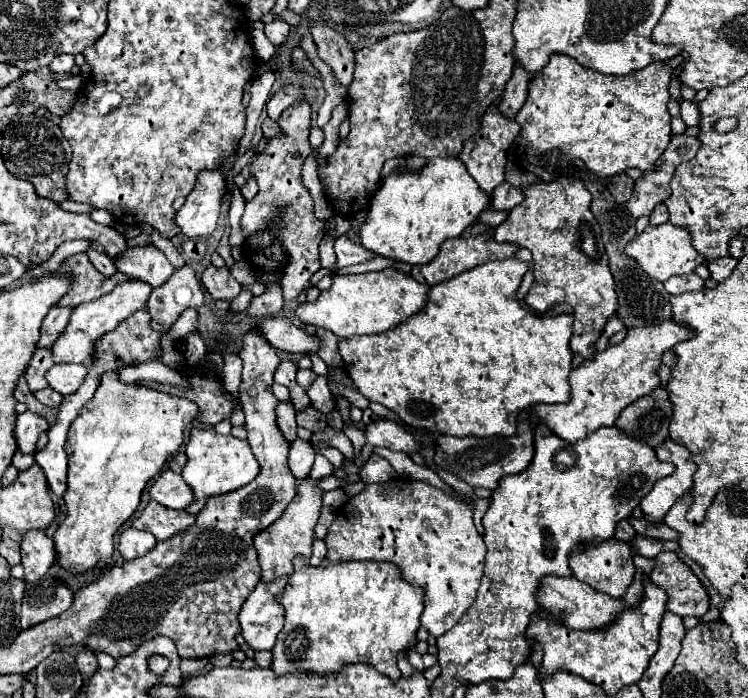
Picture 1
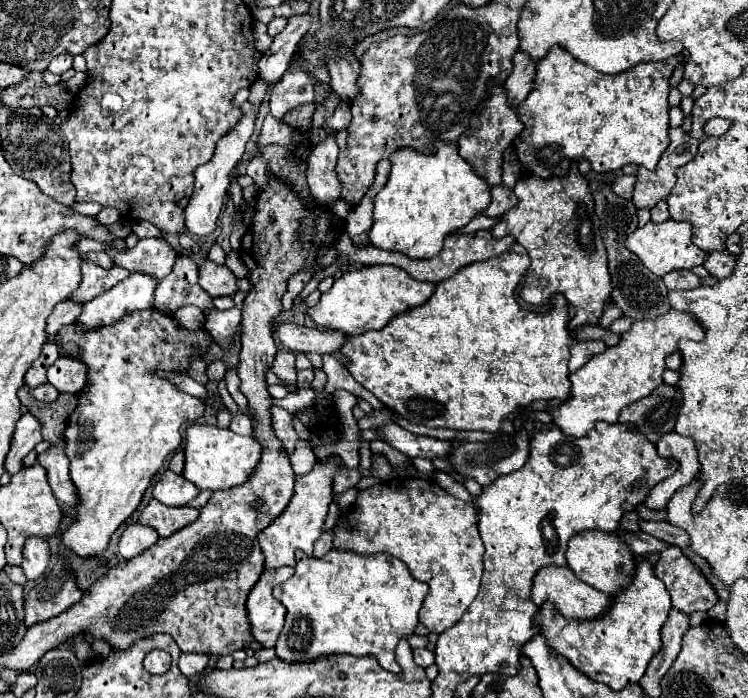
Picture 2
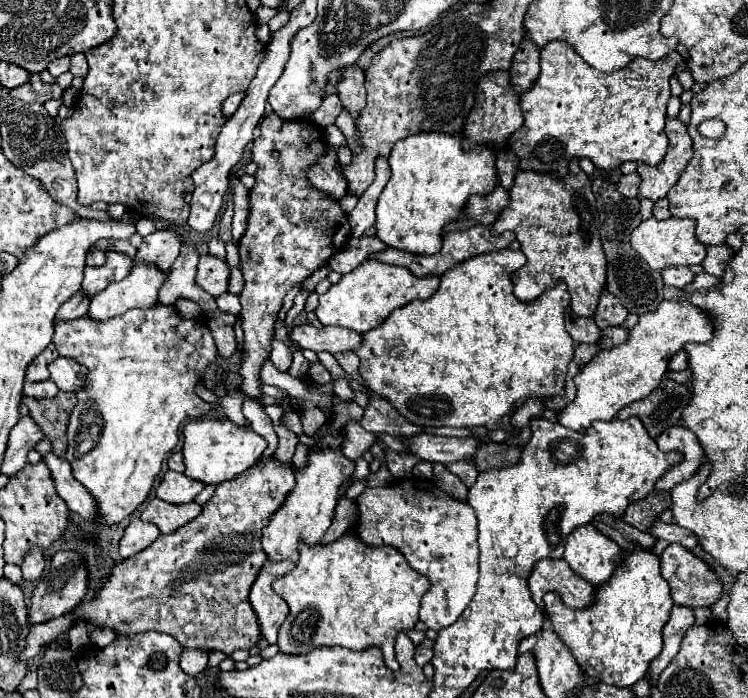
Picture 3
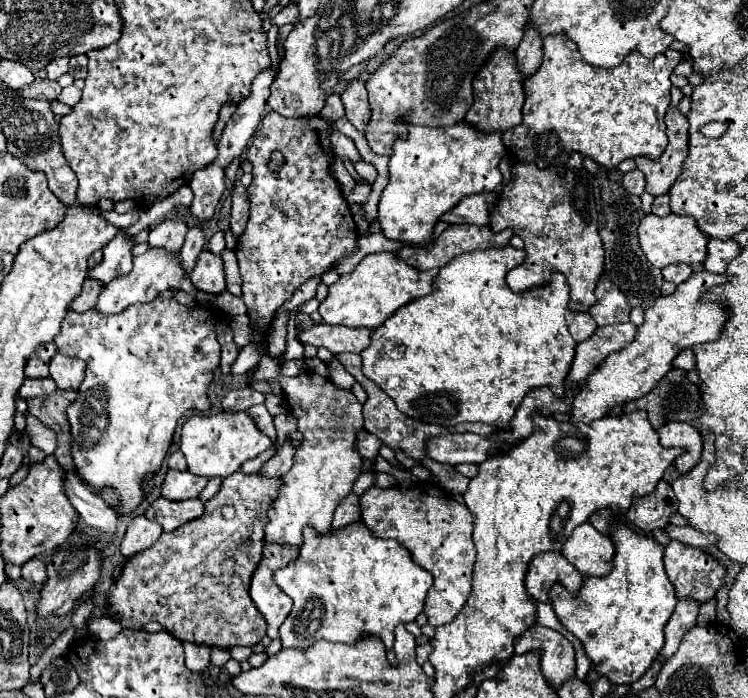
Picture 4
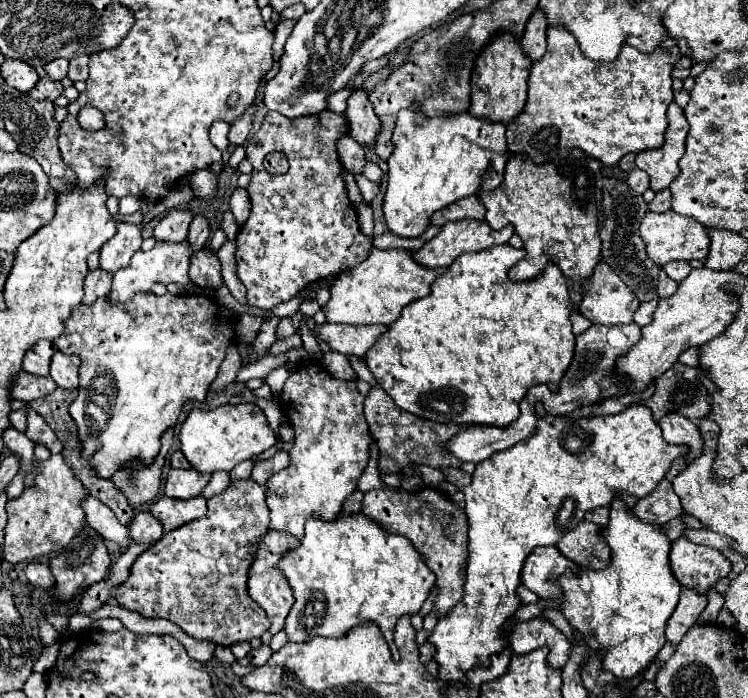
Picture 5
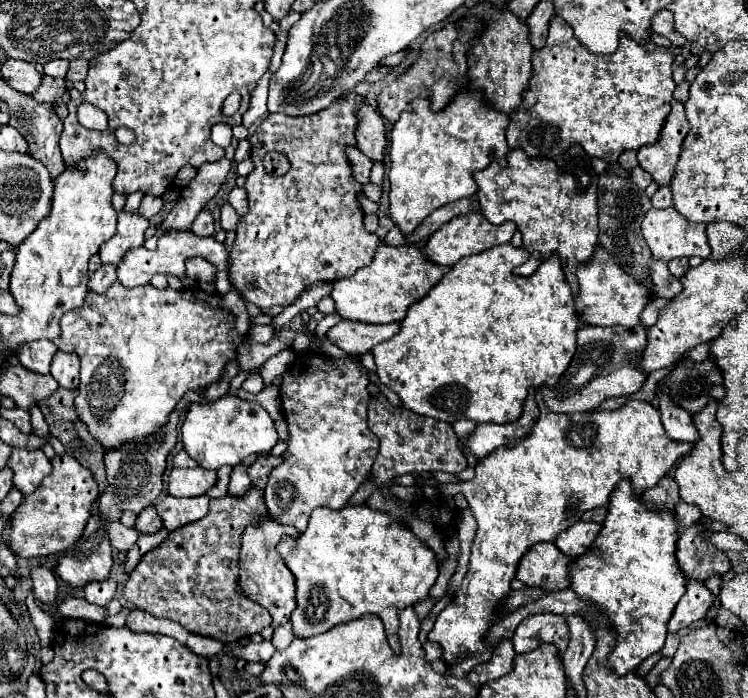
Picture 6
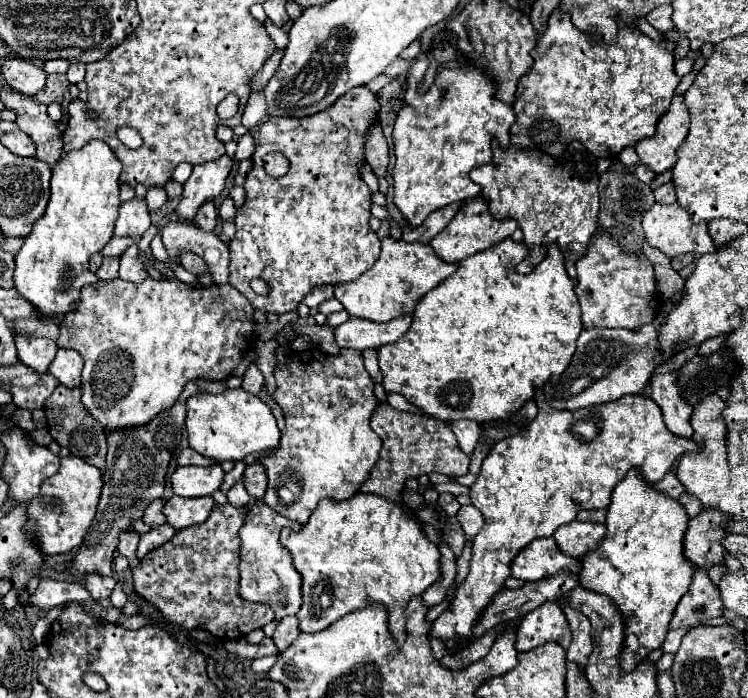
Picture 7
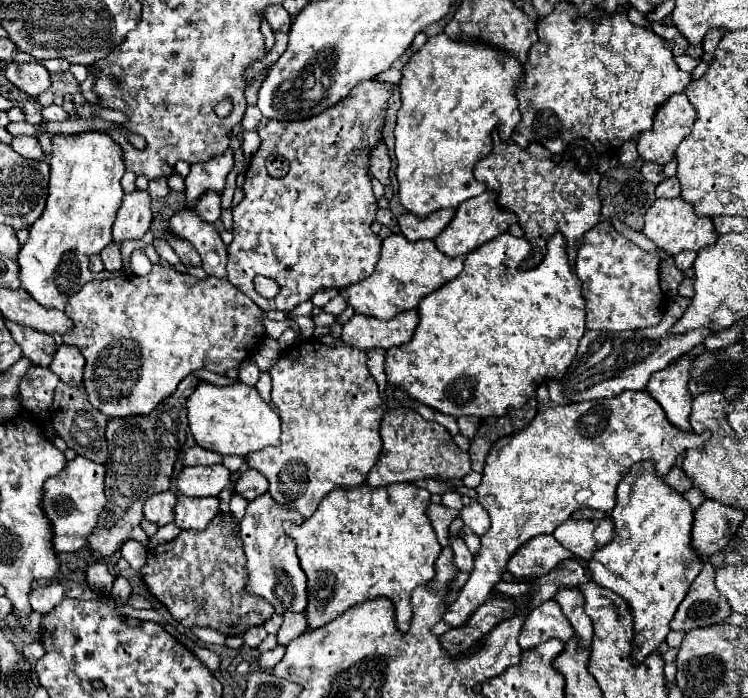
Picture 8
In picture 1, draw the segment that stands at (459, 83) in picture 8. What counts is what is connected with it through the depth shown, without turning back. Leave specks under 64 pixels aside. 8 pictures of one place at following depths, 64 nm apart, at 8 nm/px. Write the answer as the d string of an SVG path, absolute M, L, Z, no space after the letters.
M430 158L428 166L420 172L408 172L402 176L394 174L384 178L382 188L370 200L364 224L358 228L360 244L382 258L406 264L428 264L434 260L444 240L462 236L464 230L472 226L478 214L486 208L488 198L484 198L484 192L480 192L480 188L476 188L476 182L472 180L472 176L468 176L468 170L464 168L464 164L460 164L458 158Z

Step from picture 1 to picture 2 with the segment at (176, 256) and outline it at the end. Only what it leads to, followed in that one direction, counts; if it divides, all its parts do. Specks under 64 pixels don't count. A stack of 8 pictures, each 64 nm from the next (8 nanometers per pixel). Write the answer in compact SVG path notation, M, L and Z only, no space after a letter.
M136 221L132 223L132 231L140 238L163 237L162 232L148 221Z

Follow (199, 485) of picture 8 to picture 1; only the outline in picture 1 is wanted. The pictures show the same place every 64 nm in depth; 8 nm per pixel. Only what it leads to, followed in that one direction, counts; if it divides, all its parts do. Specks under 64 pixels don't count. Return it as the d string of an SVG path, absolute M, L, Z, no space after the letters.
M166 470L160 474L160 478L150 488L150 498L158 504L174 510L186 510L186 506L192 502L192 490L182 480L180 474Z

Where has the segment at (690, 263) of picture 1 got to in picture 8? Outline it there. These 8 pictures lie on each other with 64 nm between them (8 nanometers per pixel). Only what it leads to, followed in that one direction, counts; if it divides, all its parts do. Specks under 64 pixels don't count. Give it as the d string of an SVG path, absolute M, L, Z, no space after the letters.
M656 200L646 216L644 216L646 224L644 224L644 234L660 248L664 250L666 254L674 256L682 250L702 250L710 244L714 244L718 238L716 238L716 232L712 232L712 220L700 220L700 216L692 214L692 208L688 208L688 204L684 204L684 200Z

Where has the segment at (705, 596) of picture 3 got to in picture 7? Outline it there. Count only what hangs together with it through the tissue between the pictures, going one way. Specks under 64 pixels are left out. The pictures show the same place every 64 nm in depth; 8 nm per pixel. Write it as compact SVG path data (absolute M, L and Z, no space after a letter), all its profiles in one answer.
M704 510L692 518L684 534L684 558L696 568L712 568L724 564L724 548L720 540L726 536L724 526L732 522L720 512Z

